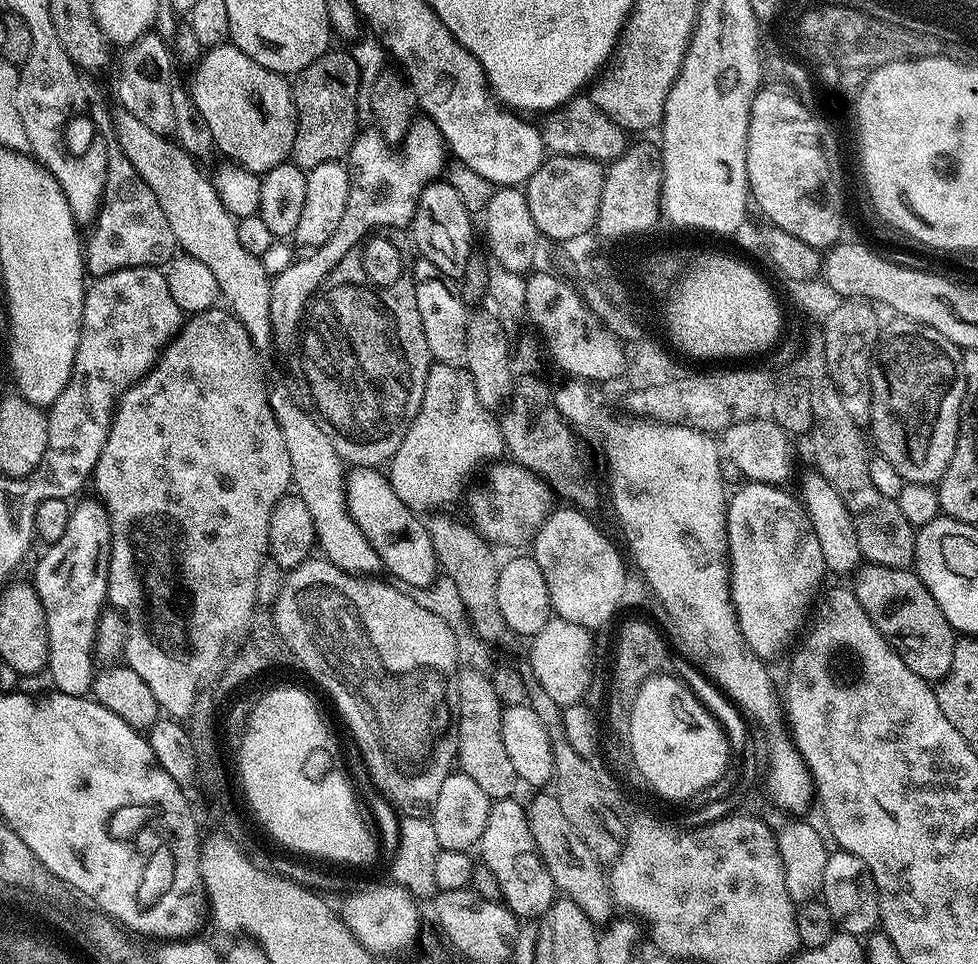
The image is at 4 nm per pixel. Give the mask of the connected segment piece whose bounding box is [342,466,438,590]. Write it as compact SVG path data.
M353 467L347 473L342 484L346 497L348 515L352 516L370 546L378 554L383 571L388 571L399 581L411 582L417 590L426 588L426 584L438 575L435 550L431 546L430 534L425 521L394 494L392 482L379 467Z

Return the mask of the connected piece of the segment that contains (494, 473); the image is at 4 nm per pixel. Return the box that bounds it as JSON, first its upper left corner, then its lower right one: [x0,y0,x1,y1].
[468,460,553,550]

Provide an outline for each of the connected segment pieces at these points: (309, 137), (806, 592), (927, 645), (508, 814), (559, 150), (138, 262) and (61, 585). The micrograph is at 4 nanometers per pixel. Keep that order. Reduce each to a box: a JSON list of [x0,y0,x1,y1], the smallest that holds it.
[[291,51,362,170],[728,482,826,662],[851,562,958,682],[478,798,558,922],[539,94,626,162],[86,158,178,277],[34,499,112,697]]

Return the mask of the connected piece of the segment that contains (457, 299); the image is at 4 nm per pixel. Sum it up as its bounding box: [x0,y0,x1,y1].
[413,258,469,364]

